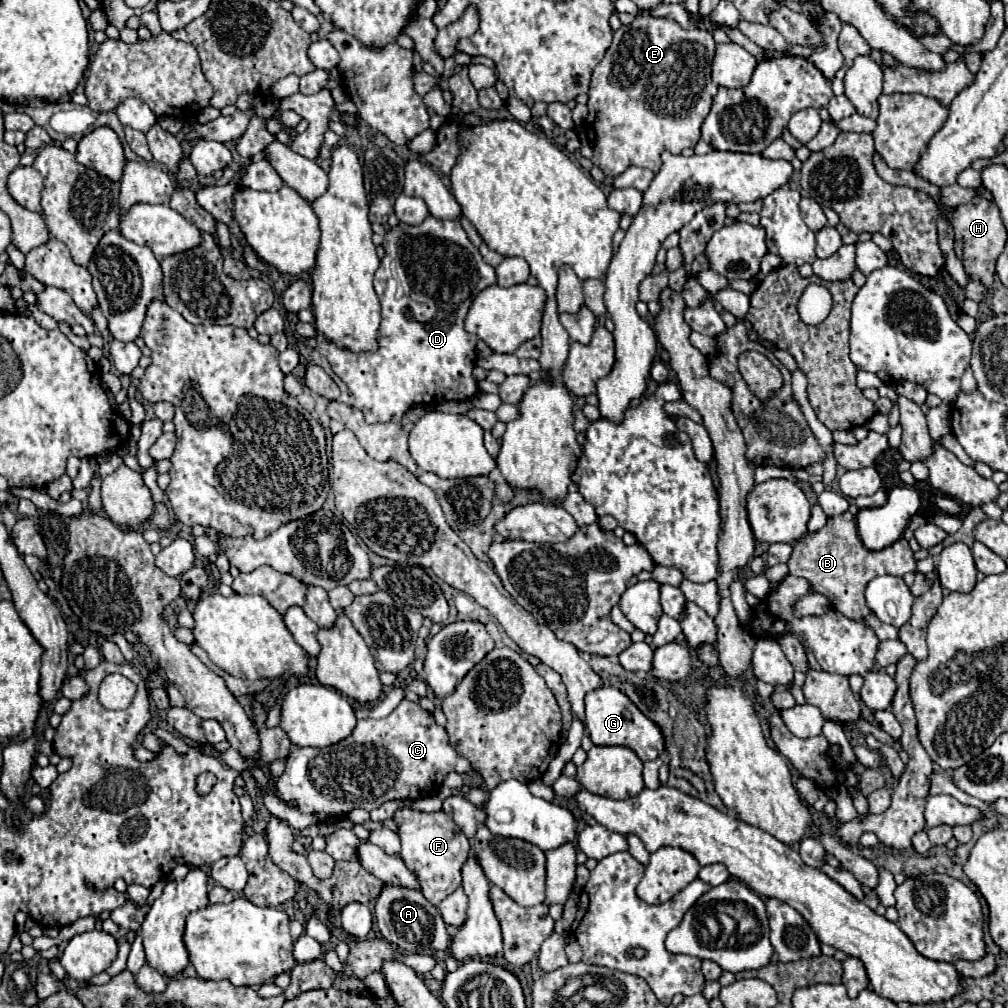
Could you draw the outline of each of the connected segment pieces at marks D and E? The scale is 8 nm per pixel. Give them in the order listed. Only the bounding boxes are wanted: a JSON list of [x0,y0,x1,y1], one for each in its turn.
[[328,216,496,422],[584,14,716,176]]

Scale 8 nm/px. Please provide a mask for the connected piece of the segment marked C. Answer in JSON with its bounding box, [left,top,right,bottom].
[276,700,472,824]

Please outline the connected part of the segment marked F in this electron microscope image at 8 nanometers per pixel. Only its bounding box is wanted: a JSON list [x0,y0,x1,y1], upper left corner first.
[394,806,470,904]

